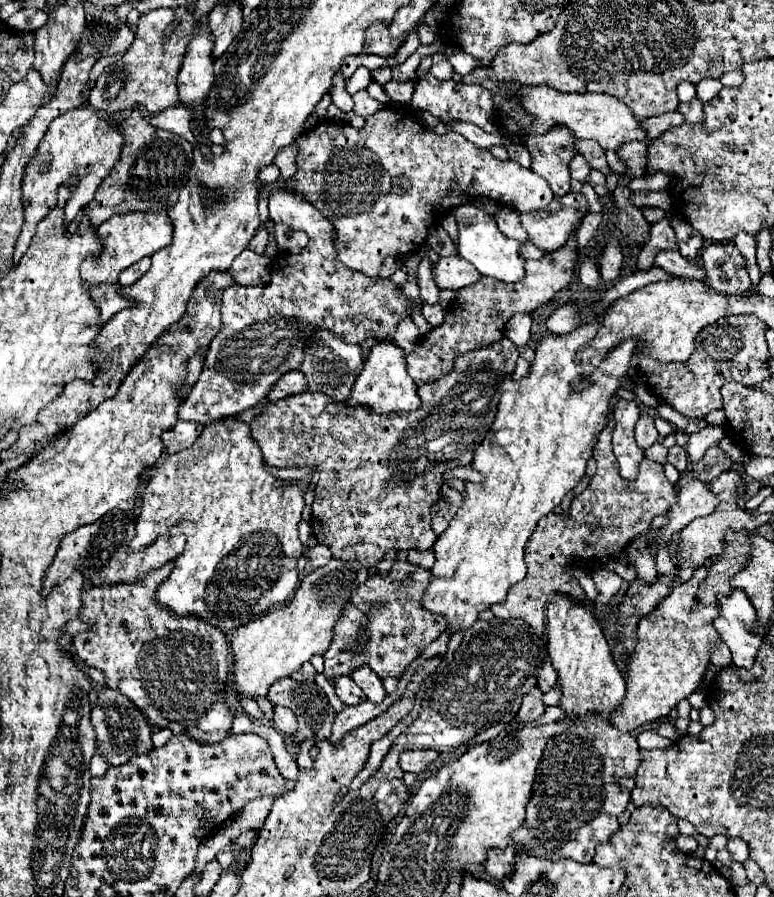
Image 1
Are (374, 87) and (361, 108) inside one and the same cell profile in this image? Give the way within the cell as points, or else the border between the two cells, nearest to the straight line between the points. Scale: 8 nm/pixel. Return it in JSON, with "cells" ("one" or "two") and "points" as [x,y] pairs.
{"cells":"two","points":[[366,89],[369,92],[369,95],[372,98],[378,100],[378,102],[383,102],[384,104],[391,104]]}

